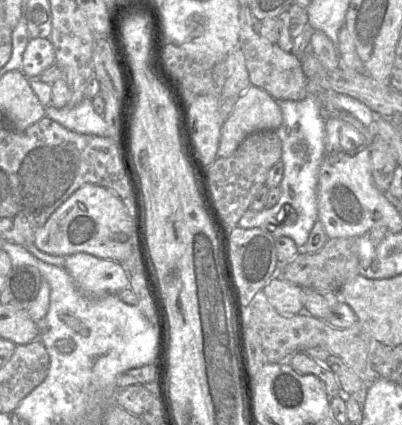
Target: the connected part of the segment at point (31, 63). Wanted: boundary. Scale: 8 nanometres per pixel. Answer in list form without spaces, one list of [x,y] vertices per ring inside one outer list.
[[[30,38],[23,52],[21,71],[29,79],[37,78],[55,63],[54,48],[49,38]]]

